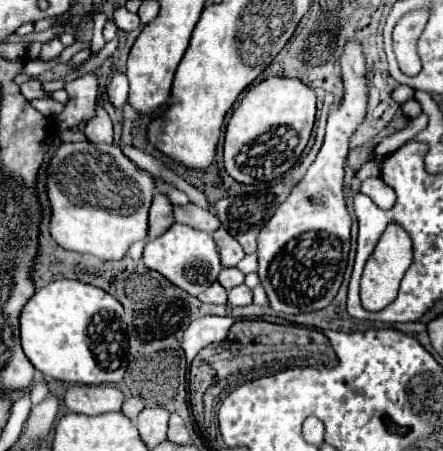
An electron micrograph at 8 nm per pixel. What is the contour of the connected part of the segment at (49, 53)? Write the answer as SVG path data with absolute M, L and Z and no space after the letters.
M58 38L50 40L43 44L37 60L43 60L43 62L53 62L61 56L61 52L64 50L64 45L60 42Z

